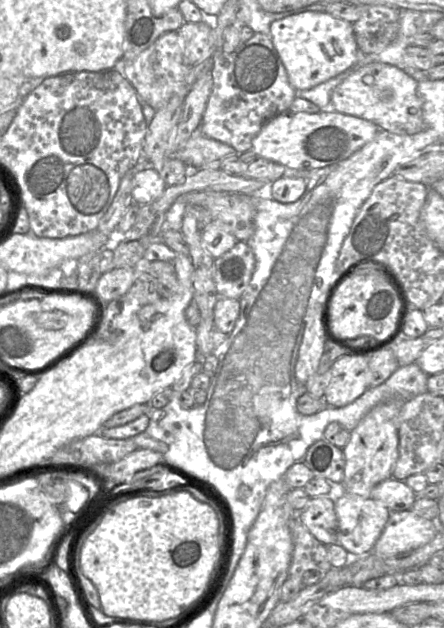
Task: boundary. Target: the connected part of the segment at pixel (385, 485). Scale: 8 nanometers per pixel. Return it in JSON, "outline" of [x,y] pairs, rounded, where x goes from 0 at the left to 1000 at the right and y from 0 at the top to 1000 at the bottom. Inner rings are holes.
{"outline":[[[878,760],[851,769],[833,785],[881,814],[919,814],[937,796],[937,785],[910,768]]]}

